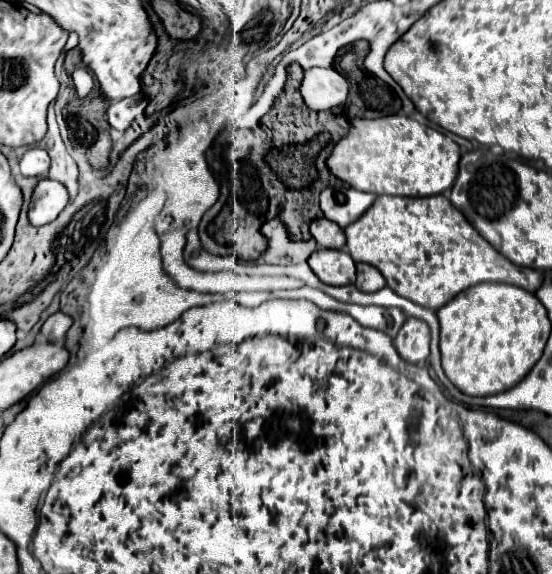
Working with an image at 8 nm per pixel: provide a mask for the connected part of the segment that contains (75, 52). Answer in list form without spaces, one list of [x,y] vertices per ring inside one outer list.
[[[72,48],[66,52],[66,60],[64,60],[64,68],[68,74],[72,74],[78,66],[82,66],[82,54],[78,48]]]

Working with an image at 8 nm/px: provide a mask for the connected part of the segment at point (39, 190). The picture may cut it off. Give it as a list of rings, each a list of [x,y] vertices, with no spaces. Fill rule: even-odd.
[[[50,178],[38,180],[32,192],[32,202],[28,208],[28,220],[32,226],[44,226],[52,222],[68,204],[66,188]]]

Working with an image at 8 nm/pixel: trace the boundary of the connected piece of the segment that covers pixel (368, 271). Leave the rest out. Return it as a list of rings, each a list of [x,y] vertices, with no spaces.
[[[360,262],[360,264],[356,264],[356,270],[358,270],[356,286],[358,286],[362,292],[376,292],[378,288],[384,288],[384,286],[386,286],[384,276],[382,276],[374,266],[368,266],[368,264]]]

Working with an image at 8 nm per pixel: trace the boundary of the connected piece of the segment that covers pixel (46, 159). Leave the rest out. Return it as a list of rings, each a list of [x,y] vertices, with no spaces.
[[[30,148],[20,160],[22,176],[44,176],[50,168],[50,156],[42,148]]]

